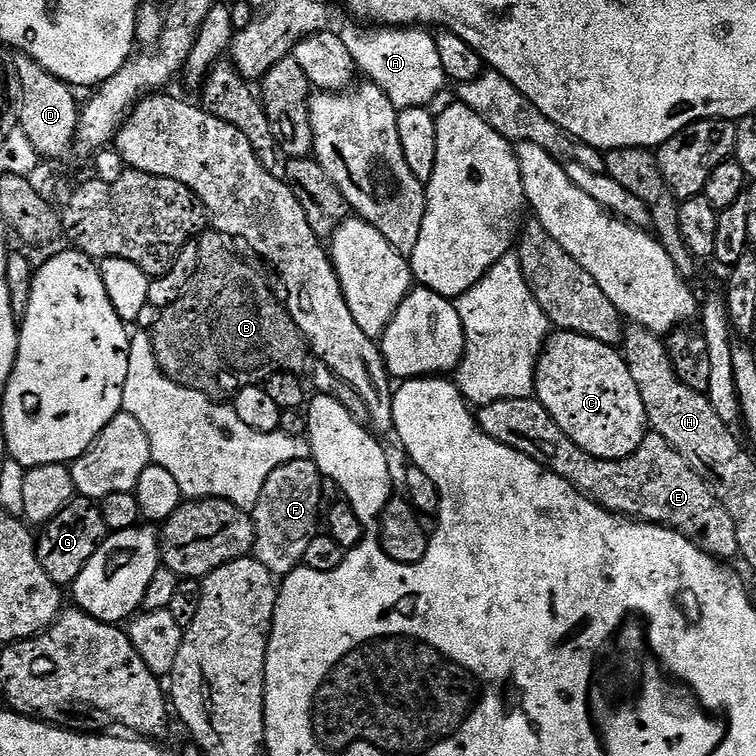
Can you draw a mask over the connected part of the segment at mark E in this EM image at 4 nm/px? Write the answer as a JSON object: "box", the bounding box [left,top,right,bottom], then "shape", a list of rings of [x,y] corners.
{"box":[478,399,740,562],"shape":[[[539,399],[530,400],[503,400],[502,402],[490,402],[490,406],[479,409],[478,423],[480,428],[491,440],[502,442],[541,464],[543,468],[549,468],[554,474],[566,478],[583,492],[589,500],[600,504],[607,512],[615,512],[617,516],[623,516],[629,520],[646,524],[661,524],[663,528],[673,528],[678,534],[682,534],[698,550],[710,554],[721,562],[732,562],[740,556],[738,550],[738,530],[734,530],[734,518],[726,514],[726,506],[714,498],[714,494],[706,486],[704,479],[688,465],[686,458],[662,438],[662,434],[649,431],[638,450],[630,452],[621,460],[603,460],[593,453],[582,450],[579,444],[573,442],[570,436],[564,433],[563,428],[556,425],[556,420],[550,418],[547,407],[541,404]]]}

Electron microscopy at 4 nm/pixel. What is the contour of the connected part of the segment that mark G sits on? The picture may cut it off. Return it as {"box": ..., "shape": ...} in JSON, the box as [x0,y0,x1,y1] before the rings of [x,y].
{"box":[36,498,105,586],"shape":[[[74,498],[51,522],[39,529],[36,542],[38,562],[42,562],[42,570],[50,574],[54,583],[70,586],[78,578],[78,574],[82,574],[85,562],[99,550],[105,535],[100,504],[95,500]]]}

